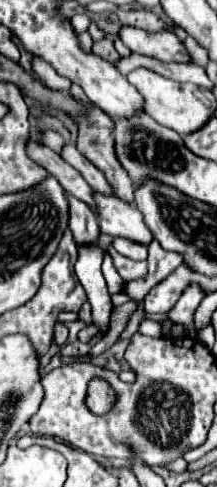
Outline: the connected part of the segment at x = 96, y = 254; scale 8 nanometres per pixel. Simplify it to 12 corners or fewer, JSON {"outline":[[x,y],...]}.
{"outline":[[79,244],[75,274],[91,304],[93,326],[109,330],[113,308],[101,274],[105,250]]}

